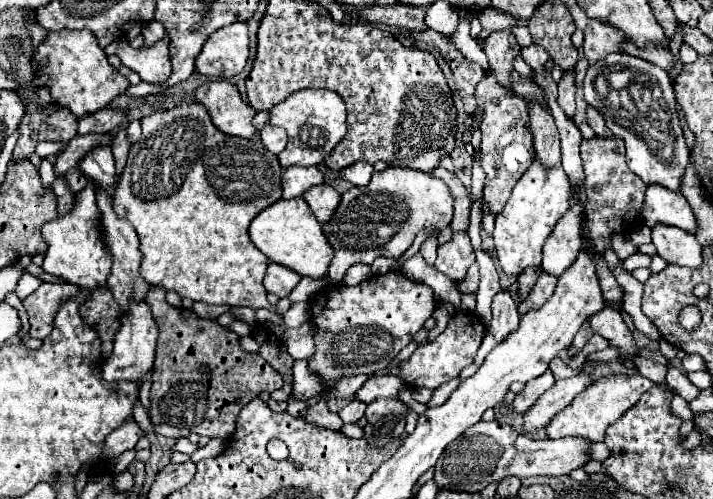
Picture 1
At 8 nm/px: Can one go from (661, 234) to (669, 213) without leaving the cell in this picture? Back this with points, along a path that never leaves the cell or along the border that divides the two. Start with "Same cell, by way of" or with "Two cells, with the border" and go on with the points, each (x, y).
Two cells, with the border (652, 228), (652, 226), (657, 225), (657, 223), (664, 223), (665, 225), (672, 225), (676, 228), (684, 229), (686, 232), (695, 234)

